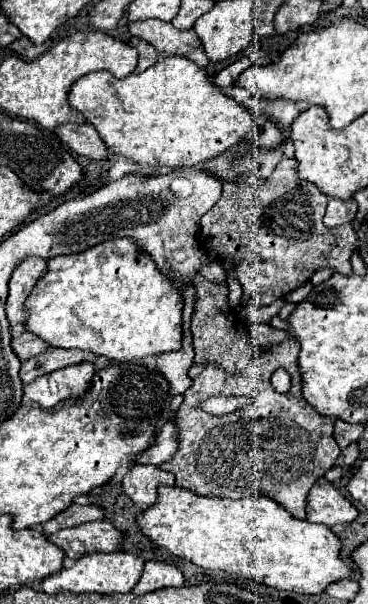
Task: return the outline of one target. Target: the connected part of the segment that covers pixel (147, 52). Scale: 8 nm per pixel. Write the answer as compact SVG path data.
M131 37L129 43L139 51L139 65L137 65L137 71L145 71L145 69L149 69L151 65L157 63L159 53L157 53L157 49L155 49L151 43L147 43L147 41L139 39L139 37Z

